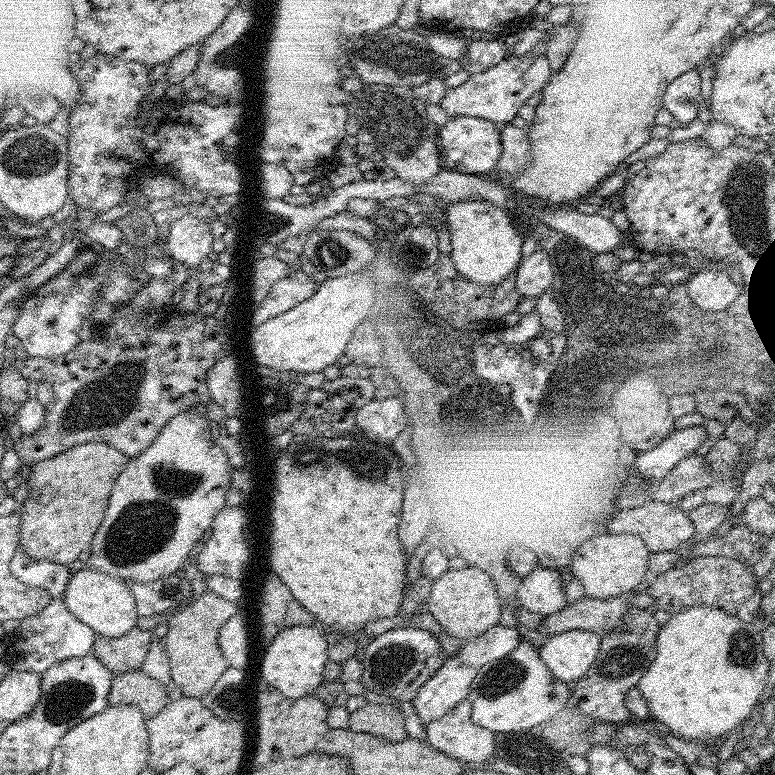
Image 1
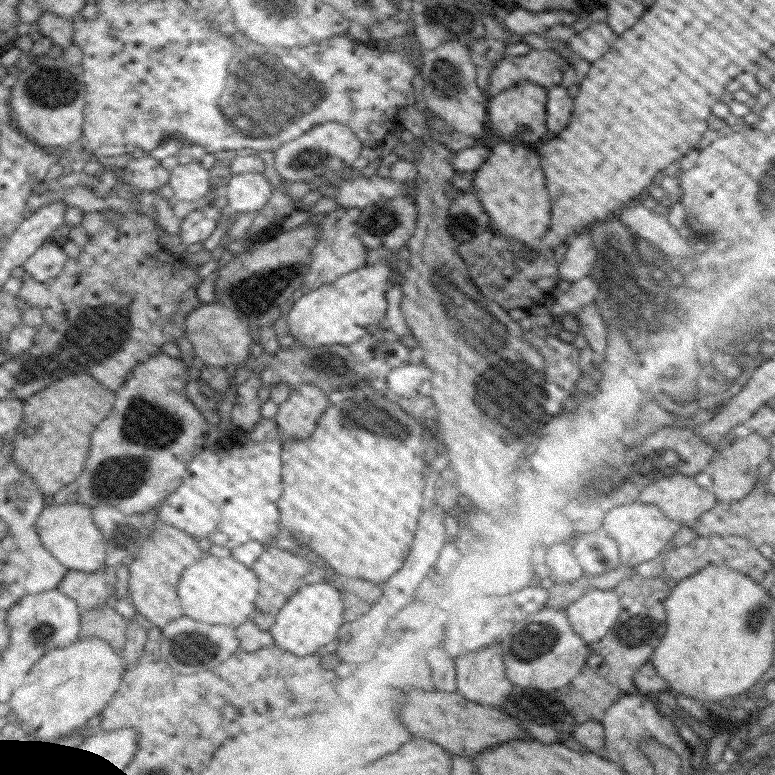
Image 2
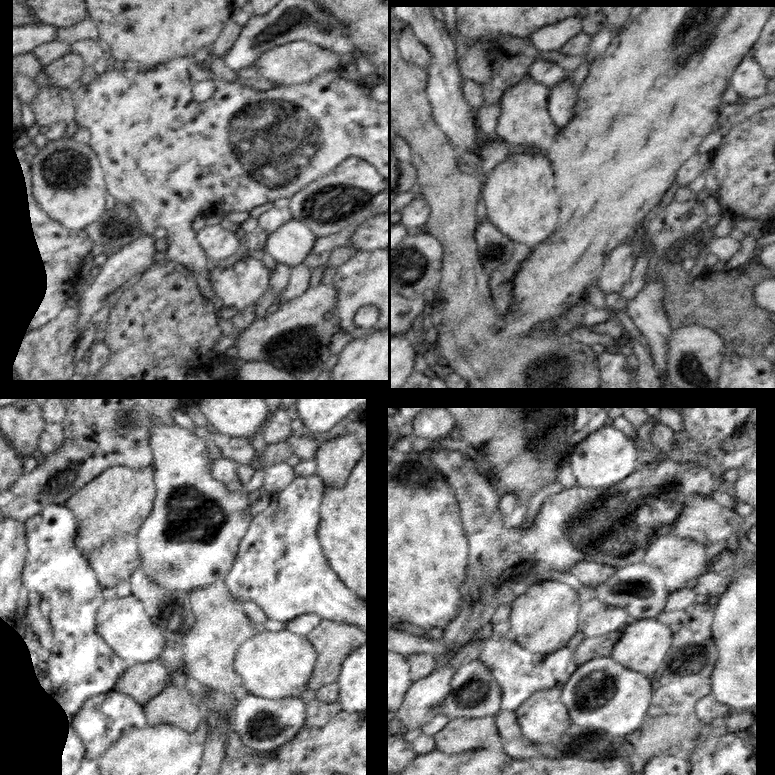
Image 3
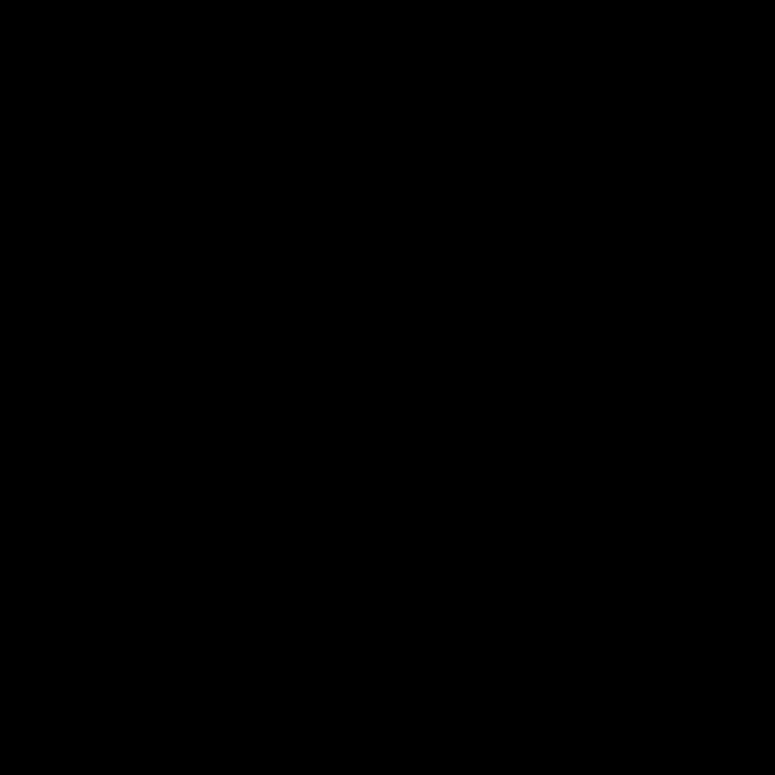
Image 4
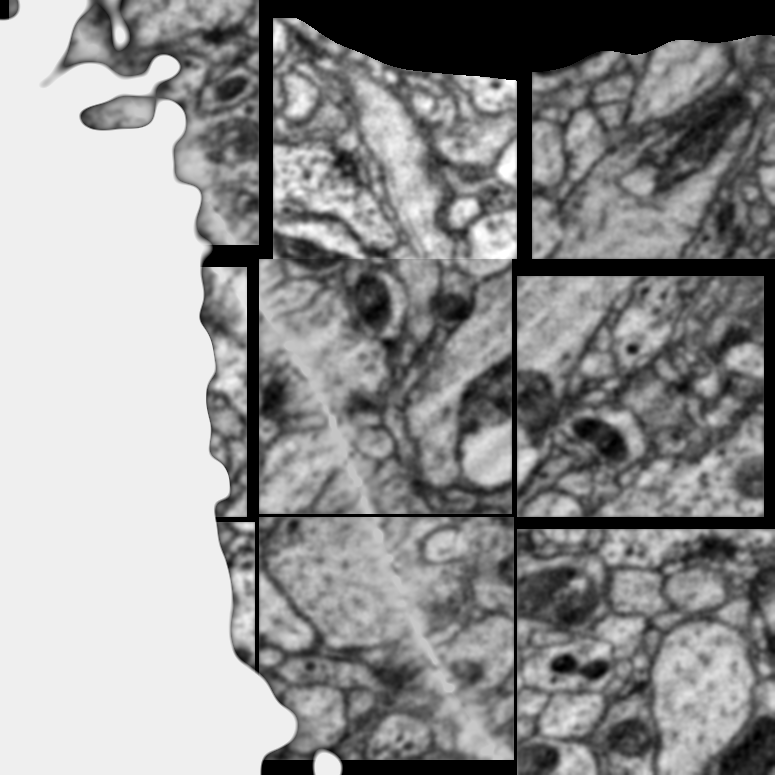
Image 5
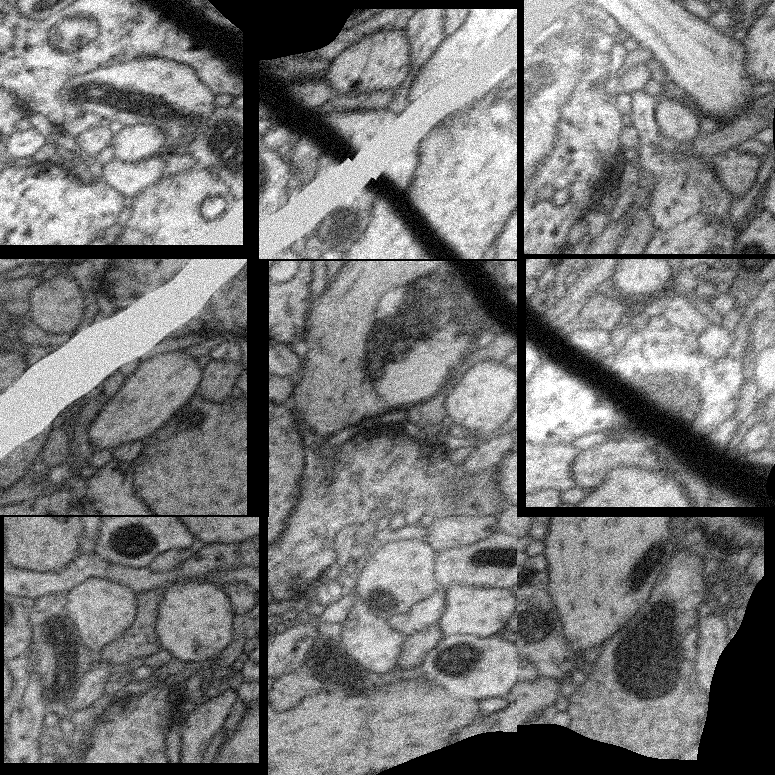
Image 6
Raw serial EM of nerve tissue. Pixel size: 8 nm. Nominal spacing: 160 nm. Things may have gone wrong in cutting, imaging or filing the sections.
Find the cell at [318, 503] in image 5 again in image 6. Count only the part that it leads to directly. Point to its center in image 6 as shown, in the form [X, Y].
[218, 378]

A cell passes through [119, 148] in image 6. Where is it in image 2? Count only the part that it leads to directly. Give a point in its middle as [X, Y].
[250, 191]

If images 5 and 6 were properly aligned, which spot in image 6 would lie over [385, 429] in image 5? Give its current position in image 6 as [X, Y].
[301, 352]

